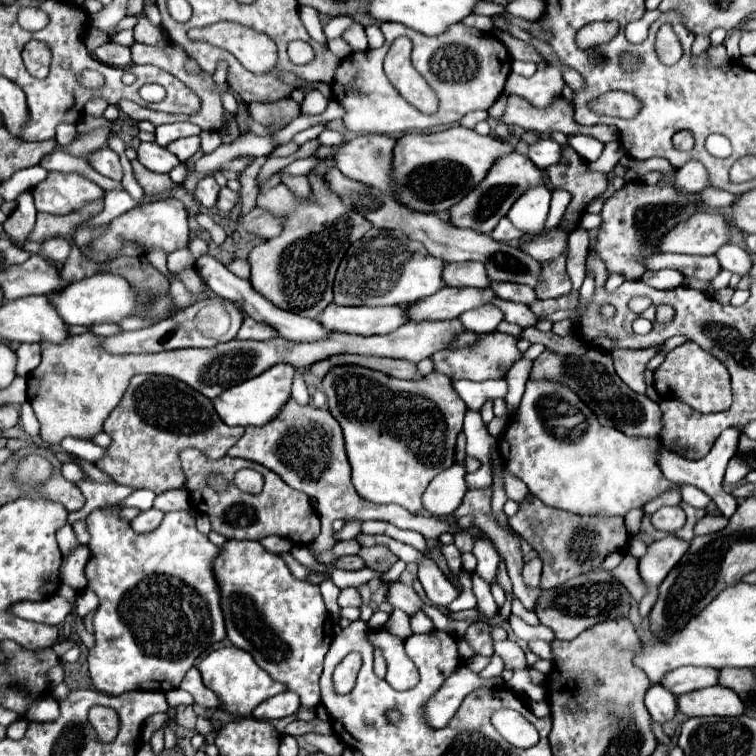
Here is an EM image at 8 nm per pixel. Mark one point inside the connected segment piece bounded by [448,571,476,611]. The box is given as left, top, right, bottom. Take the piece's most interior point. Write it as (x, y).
(466, 600)

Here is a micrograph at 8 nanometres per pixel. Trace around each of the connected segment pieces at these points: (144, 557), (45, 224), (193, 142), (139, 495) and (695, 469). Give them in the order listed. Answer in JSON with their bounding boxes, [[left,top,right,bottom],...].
[[84,507,226,695],[28,199,104,242],[168,137,200,161],[120,489,156,511],[658,429,738,517]]

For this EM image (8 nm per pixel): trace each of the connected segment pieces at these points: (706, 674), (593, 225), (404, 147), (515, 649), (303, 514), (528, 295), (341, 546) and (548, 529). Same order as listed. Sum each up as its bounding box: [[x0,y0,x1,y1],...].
[[662,667,718,695],[578,211,602,231],[394,127,514,211],[494,639,528,669],[180,449,320,543],[490,283,538,305],[332,539,360,557],[510,497,630,589]]

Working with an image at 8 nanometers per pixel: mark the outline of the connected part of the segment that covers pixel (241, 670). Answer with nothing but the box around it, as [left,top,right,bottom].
[198,647,286,715]

